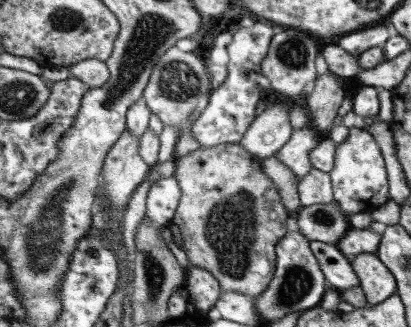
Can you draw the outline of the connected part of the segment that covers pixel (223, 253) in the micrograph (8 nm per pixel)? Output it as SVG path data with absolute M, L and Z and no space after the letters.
M238 143L218 144L216 146L209 146L208 148L200 147L184 156L174 158L175 169L172 175L176 180L176 184L178 184L178 188L180 188L180 196L173 217L167 224L167 229L172 235L174 244L177 244L184 251L190 265L208 271L217 280L219 288L222 291L240 292L251 298L255 298L264 291L272 278L275 263L275 246L286 233L285 222L288 216L288 212L286 212L281 203L281 198L277 194L277 189L274 187L272 181L261 171L259 160L257 156L246 152L244 147Z

